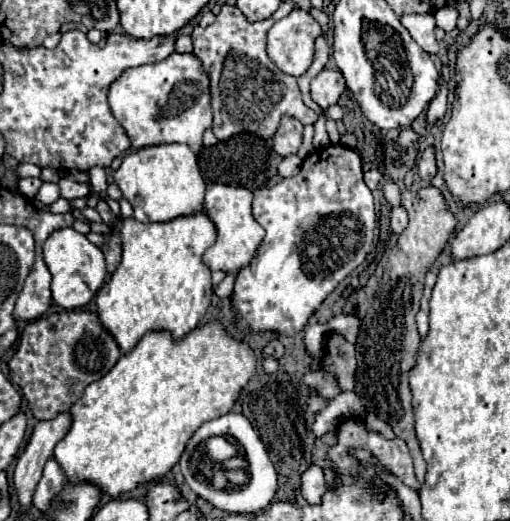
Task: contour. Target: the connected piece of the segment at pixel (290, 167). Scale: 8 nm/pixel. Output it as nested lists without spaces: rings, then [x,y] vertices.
[[[290,155],[290,157],[282,159],[282,163],[278,167],[278,173],[282,177],[294,177],[300,171],[300,165],[302,165],[302,159],[298,155]]]

